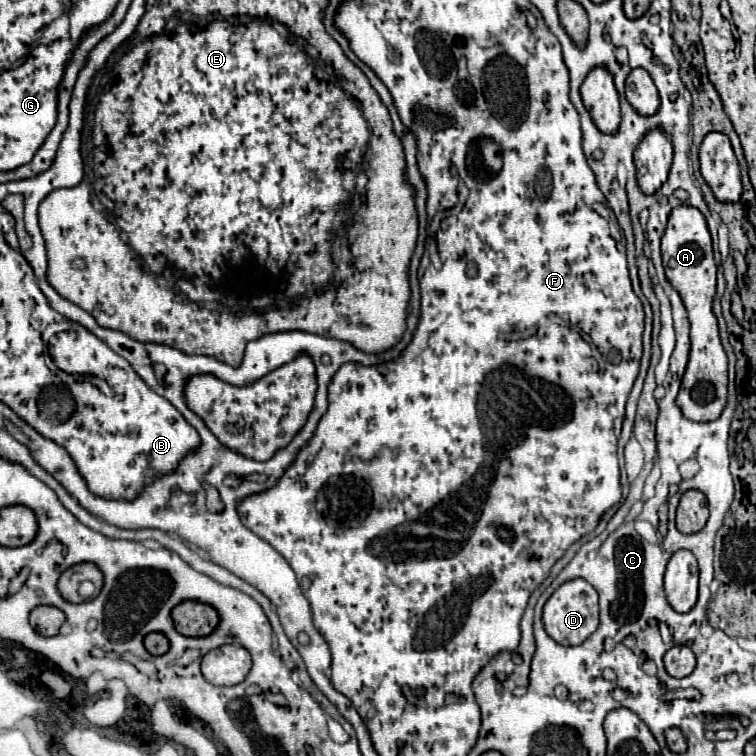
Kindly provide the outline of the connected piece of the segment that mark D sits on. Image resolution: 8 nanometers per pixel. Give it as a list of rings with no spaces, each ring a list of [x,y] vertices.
[[[582,578],[564,582],[544,604],[544,628],[562,646],[582,644],[598,628],[598,592]]]

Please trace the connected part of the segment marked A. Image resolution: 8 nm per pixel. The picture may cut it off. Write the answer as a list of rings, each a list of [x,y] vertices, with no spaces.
[[[678,206],[668,218],[666,232],[662,236],[662,262],[666,278],[676,288],[690,320],[690,360],[682,386],[676,398],[682,414],[694,422],[716,420],[726,404],[726,386],[728,386],[728,360],[718,338],[718,324],[712,312],[712,300],[716,294],[716,262],[712,256],[712,240],[706,226],[706,220],[698,208]]]

